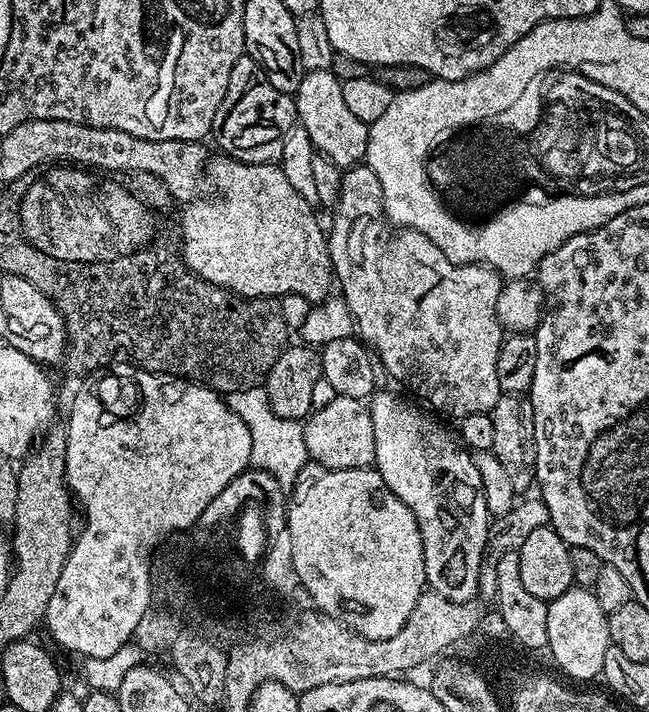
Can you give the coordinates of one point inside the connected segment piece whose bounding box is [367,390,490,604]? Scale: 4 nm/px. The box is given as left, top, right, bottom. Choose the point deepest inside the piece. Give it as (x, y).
(425, 463)

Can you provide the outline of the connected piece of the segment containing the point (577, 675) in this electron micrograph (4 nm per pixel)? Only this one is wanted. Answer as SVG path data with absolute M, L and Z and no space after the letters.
M573 586L558 598L548 601L546 614L546 634L548 635L547 651L552 652L552 660L572 680L592 680L601 675L606 662L606 650L610 646L608 639L608 613L598 606L598 598L590 588Z

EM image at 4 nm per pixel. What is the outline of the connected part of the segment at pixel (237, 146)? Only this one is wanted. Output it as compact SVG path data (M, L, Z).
M240 56L238 62L234 62L234 70L230 70L226 98L222 98L212 123L211 135L216 136L216 144L221 148L219 151L224 154L243 154L249 164L279 161L282 140L297 124L295 99L289 93L270 86L270 78L252 56Z

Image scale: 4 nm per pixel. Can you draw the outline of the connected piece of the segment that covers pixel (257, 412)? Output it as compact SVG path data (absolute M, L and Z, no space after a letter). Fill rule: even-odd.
M263 385L248 387L227 395L228 405L244 422L251 434L251 460L255 469L265 470L274 477L284 489L291 489L301 468L309 461L306 450L303 425L296 420L284 419L275 414L270 406L268 392Z

